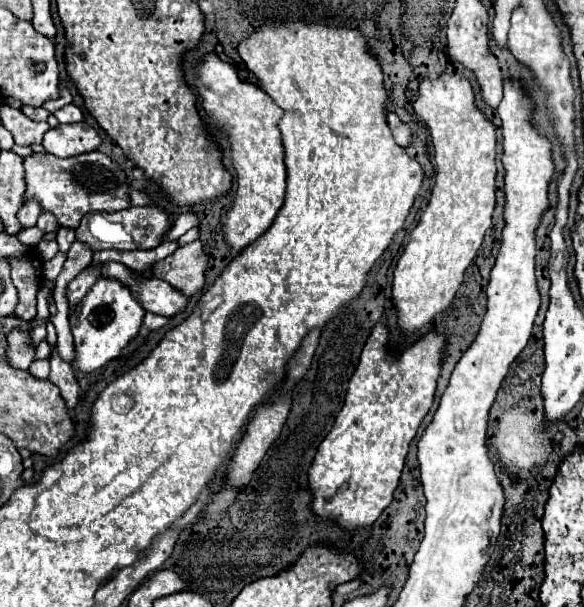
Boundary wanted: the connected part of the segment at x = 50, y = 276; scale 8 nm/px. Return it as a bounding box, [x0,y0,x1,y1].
[43,253,67,281]

